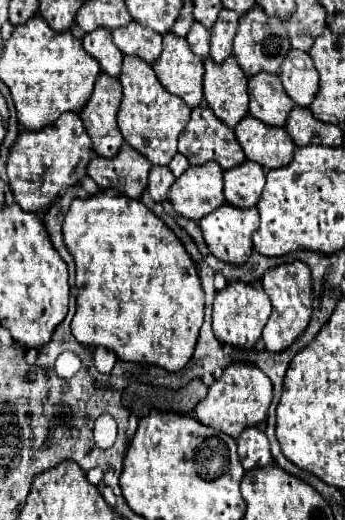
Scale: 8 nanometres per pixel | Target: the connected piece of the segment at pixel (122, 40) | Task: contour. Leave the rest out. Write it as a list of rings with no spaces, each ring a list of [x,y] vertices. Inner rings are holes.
[[[137,22],[113,30],[113,42],[125,56],[137,56],[147,64],[153,64],[163,50],[163,36]]]

